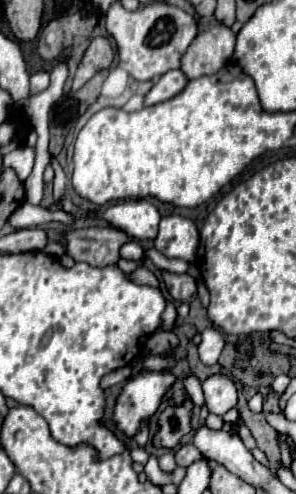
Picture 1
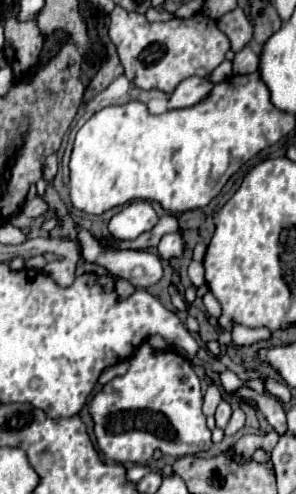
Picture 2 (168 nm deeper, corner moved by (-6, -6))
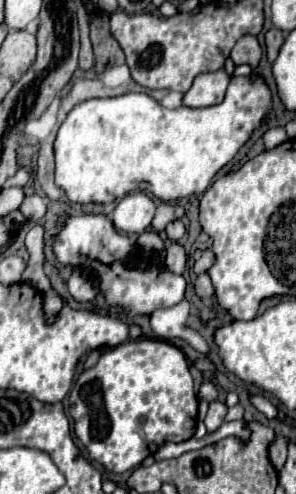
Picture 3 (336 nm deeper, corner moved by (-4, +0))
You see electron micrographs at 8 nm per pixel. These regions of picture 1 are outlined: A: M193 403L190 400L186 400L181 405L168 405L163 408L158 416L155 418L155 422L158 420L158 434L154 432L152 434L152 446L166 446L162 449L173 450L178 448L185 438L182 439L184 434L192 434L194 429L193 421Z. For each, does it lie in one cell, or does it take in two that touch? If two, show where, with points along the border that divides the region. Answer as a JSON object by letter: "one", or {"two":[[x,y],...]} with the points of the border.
{"A":"one"}

